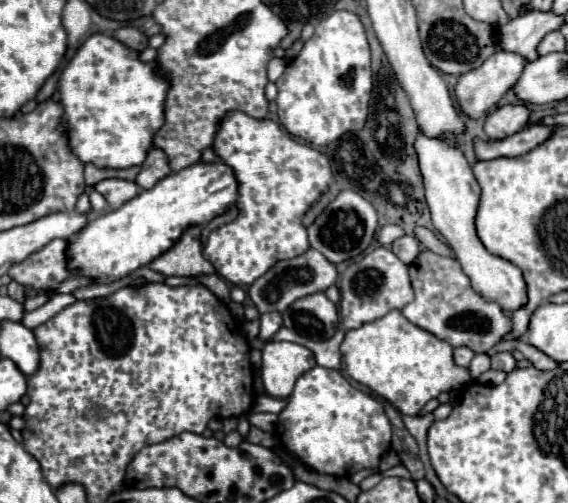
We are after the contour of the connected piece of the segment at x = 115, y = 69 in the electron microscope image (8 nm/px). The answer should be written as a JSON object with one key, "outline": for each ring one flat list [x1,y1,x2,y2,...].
{"outline":[[92,34,62,70,58,90,60,104,64,106,60,130,70,134,70,146,82,162,92,162,100,168,130,168,144,162,148,150,152,148,152,138,164,122,164,98,168,90,168,80,156,76,154,62,144,64,138,60,138,52,128,50,118,40,106,34]]}

